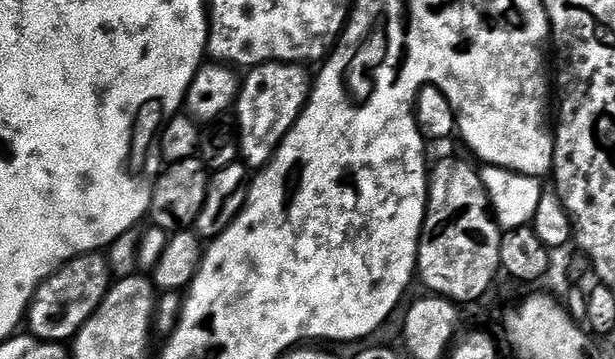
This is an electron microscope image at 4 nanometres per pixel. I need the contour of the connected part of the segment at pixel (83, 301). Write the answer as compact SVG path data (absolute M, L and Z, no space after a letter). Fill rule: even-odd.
M102 252L80 253L32 292L25 314L26 332L37 341L70 342L81 326L94 315L112 284L109 261Z

